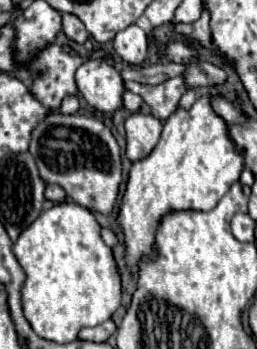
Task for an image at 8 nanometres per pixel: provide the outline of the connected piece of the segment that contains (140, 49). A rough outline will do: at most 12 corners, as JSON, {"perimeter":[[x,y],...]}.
{"perimeter":[[130,24],[114,38],[128,64],[146,60],[146,32]]}

